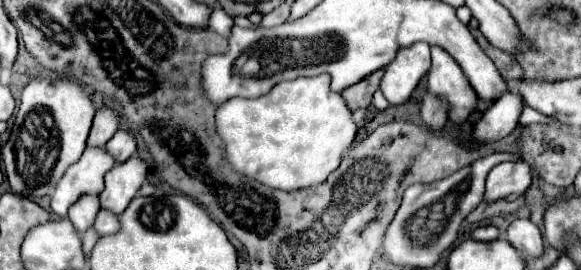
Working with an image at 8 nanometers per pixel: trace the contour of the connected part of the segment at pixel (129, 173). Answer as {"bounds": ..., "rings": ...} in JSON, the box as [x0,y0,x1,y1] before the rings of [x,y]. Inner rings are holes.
{"bounds":[98,157,148,215],"rings":[[[132,157],[126,163],[114,165],[106,173],[106,189],[98,195],[100,207],[120,215],[138,193],[142,181],[146,179],[146,173],[148,173],[148,167],[138,157]]]}

